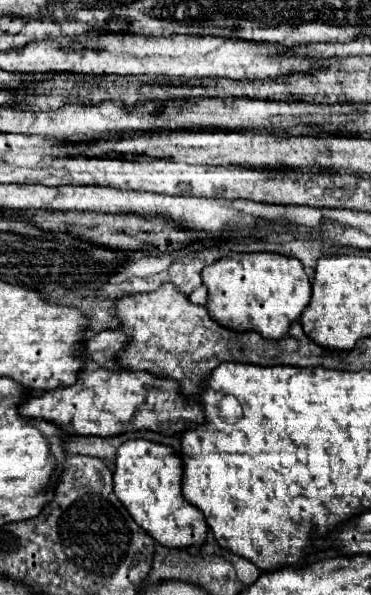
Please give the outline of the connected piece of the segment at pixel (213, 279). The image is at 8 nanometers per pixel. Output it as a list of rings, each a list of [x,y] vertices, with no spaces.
[[[271,252],[257,254],[233,254],[219,262],[205,266],[201,272],[207,286],[207,304],[211,318],[223,328],[235,332],[259,332],[265,338],[283,338],[311,298],[311,282],[303,270],[303,264],[293,256],[281,256]]]

